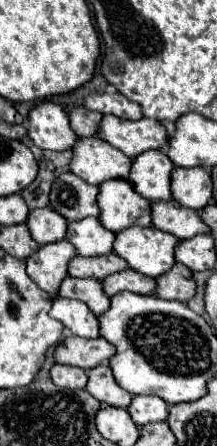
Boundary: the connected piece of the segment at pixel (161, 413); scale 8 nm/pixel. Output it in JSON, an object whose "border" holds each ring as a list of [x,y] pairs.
{"border":[[[132,397],[128,405],[132,421],[140,427],[154,421],[164,421],[168,415],[168,403],[158,397]]]}

